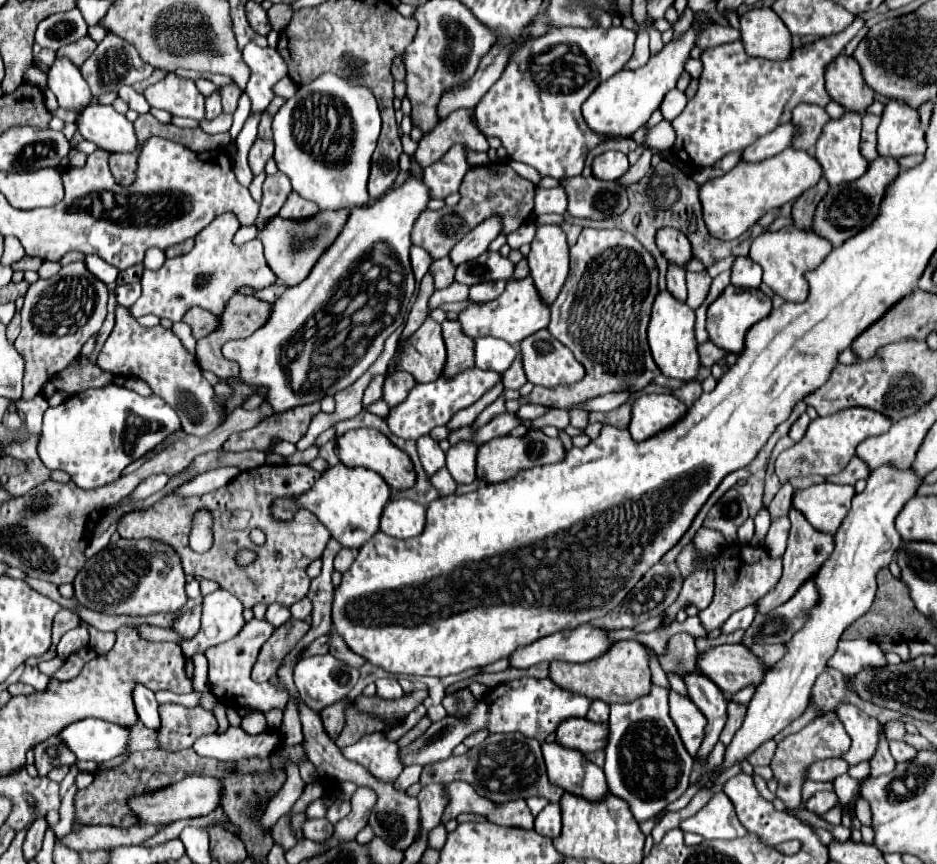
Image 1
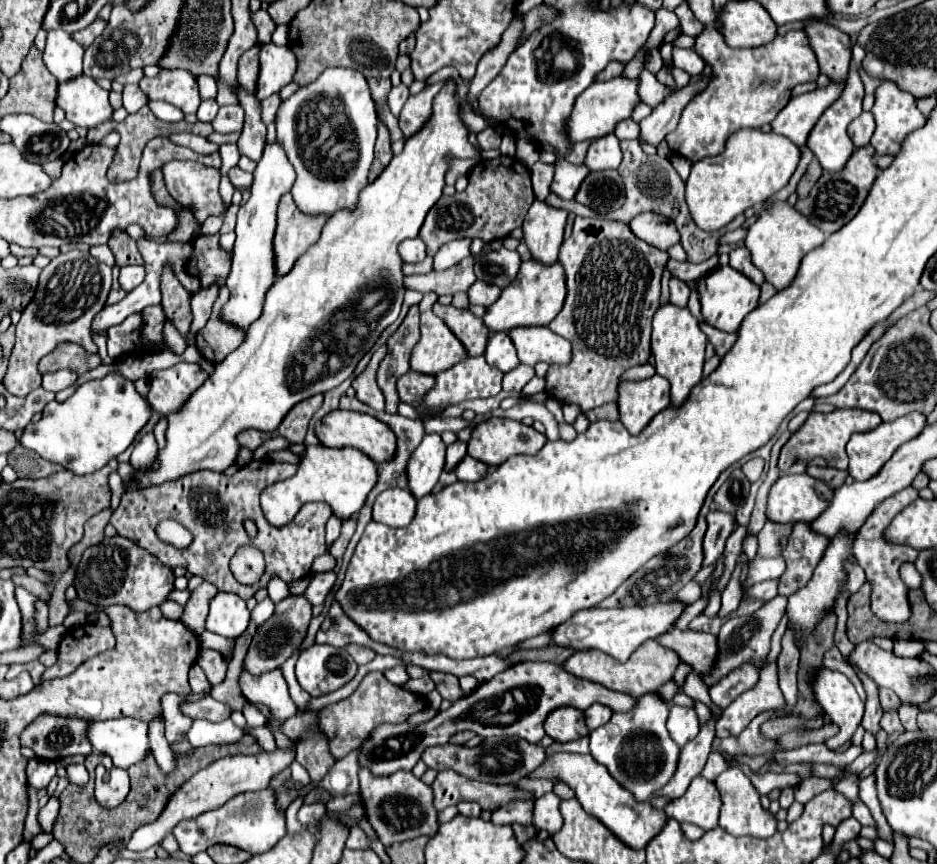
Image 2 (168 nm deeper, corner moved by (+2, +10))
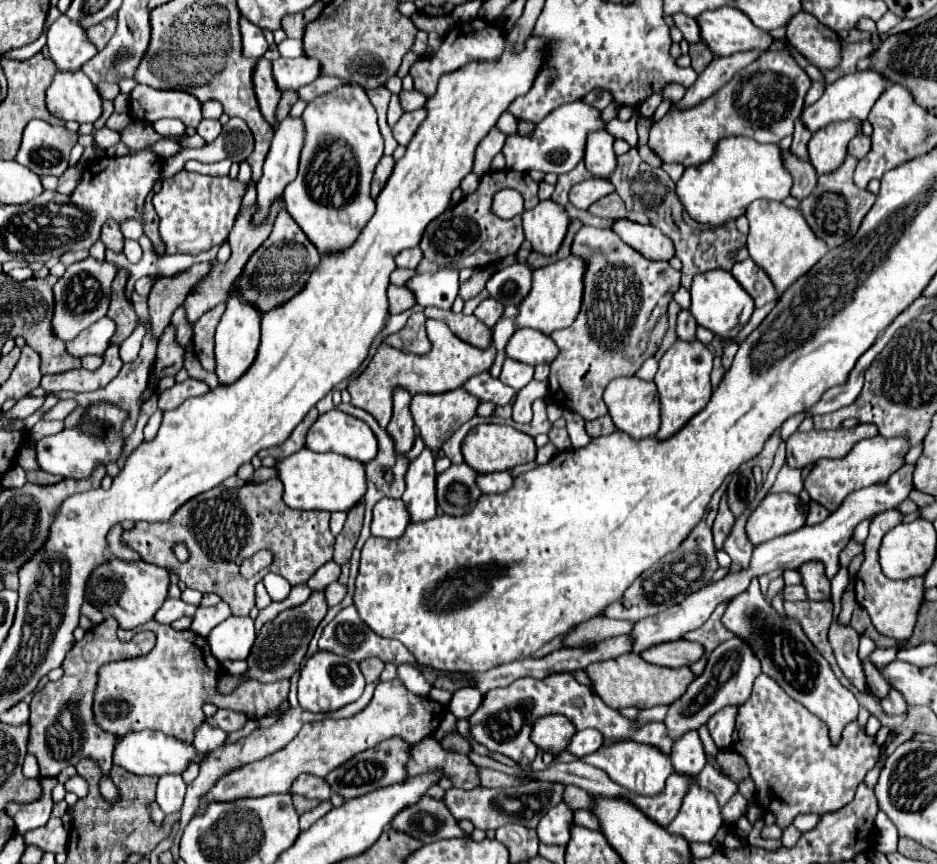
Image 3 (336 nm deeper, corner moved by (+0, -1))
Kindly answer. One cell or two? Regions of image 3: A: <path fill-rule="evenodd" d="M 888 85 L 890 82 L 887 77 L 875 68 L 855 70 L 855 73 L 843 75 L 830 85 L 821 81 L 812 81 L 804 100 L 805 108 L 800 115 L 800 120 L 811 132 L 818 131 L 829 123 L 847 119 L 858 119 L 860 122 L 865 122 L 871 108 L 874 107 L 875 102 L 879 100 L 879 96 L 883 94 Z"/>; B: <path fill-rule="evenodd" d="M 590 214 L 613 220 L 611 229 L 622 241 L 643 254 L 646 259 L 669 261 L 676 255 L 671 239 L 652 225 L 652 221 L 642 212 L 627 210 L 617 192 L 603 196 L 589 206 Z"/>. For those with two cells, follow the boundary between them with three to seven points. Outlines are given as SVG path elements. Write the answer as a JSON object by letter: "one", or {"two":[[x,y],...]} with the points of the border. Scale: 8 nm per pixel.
{"A":{"two":[[826,85],[822,95],[811,104],[805,106]]},"B":{"two":[[613,221],[625,217],[633,221],[651,224]]}}

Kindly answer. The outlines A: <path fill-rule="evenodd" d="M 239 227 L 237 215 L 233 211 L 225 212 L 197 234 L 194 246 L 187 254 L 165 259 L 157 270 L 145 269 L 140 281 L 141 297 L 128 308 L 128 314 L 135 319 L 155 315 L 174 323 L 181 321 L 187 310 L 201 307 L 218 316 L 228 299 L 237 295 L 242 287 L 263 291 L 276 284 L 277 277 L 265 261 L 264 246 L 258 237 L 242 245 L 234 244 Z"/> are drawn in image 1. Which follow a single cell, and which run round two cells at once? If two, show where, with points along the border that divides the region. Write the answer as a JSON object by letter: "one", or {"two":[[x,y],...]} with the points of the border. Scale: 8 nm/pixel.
{"A":"one"}

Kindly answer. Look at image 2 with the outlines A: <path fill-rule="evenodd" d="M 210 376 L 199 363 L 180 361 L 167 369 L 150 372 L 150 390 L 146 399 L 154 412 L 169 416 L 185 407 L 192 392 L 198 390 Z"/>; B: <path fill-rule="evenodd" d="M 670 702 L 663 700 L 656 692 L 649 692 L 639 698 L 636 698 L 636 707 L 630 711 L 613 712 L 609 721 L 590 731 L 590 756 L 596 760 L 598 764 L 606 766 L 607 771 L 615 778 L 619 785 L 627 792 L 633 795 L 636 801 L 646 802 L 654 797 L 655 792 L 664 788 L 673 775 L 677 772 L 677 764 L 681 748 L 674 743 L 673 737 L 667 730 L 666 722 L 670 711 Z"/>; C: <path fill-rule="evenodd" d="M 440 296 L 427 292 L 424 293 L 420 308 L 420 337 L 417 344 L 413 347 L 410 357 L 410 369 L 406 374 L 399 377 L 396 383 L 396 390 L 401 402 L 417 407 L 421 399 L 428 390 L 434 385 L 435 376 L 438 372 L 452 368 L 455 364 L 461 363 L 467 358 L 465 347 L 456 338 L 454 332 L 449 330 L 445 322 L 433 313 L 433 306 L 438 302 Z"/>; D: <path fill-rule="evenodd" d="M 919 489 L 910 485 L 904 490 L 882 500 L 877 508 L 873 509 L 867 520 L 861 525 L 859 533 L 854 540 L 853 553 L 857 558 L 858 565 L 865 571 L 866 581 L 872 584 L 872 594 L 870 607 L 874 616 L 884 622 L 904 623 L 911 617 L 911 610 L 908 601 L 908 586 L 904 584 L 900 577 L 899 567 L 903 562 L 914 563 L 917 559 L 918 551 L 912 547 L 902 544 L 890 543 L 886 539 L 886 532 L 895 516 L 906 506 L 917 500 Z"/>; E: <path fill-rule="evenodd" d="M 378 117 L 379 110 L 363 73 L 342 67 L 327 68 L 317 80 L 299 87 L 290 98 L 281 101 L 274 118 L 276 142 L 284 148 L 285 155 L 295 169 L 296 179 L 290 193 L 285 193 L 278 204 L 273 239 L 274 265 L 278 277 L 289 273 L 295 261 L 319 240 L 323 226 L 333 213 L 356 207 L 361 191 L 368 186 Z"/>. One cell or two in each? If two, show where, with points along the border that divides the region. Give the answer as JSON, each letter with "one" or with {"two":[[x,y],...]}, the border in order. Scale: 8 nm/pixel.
{"A":"one","B":"one","C":{"two":[[409,369],[422,373],[434,376]]},"D":"one","E":{"two":[[290,192],[296,205],[303,211],[310,214],[327,214],[329,216]]}}

